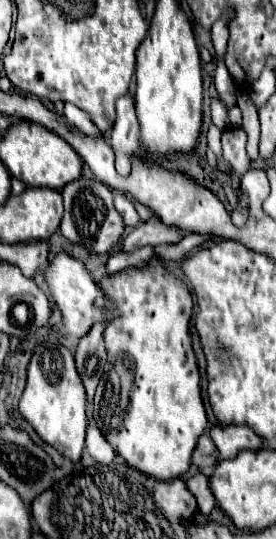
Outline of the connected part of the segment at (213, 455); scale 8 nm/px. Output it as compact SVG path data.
M204 433L204 435L198 439L198 445L196 445L194 453L192 453L192 463L194 463L196 467L210 467L210 465L214 465L216 459L218 459L218 451L216 451L210 435Z

